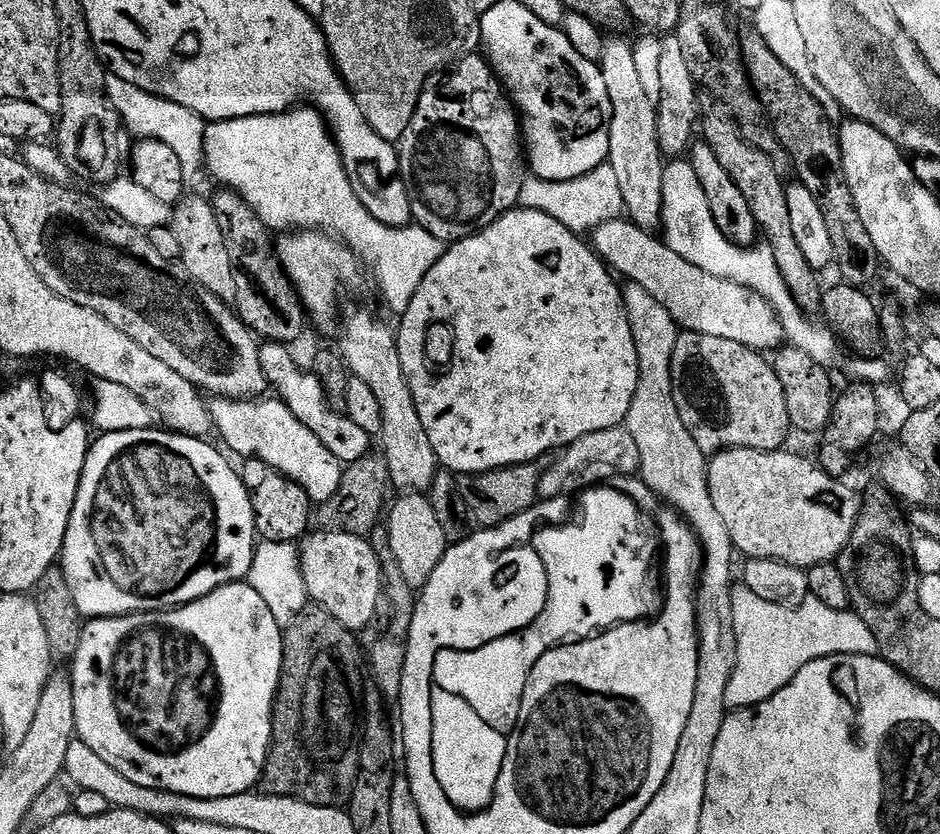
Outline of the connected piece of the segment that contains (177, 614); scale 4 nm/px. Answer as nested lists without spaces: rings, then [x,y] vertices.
[[[247,582],[227,584],[202,598],[178,608],[162,612],[132,612],[129,616],[101,616],[84,624],[76,655],[70,661],[70,675],[74,690],[74,718],[76,736],[102,761],[138,786],[186,794],[190,798],[230,798],[230,794],[253,791],[261,783],[268,748],[272,745],[272,708],[276,705],[276,691],[280,689],[284,634],[281,621],[270,614],[270,606],[262,602],[262,594]]]

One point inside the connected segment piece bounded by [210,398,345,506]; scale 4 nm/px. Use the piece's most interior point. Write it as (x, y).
(265, 429)

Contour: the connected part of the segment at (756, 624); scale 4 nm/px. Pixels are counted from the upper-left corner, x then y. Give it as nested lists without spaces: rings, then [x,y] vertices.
[[[743,582],[732,589],[734,602],[734,638],[738,638],[738,662],[734,678],[726,686],[729,710],[752,708],[766,702],[782,690],[810,662],[827,656],[875,656],[880,651],[872,628],[849,610],[830,610],[814,599],[802,601],[796,608],[787,608],[758,598]]]

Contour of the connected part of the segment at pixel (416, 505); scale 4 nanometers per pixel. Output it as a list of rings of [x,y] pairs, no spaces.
[[[405,493],[401,497],[388,510],[388,514],[390,512],[390,520],[386,522],[388,541],[407,584],[412,589],[419,590],[424,588],[437,569],[450,546],[450,541],[446,539],[442,524],[435,517],[434,508],[425,495]]]

